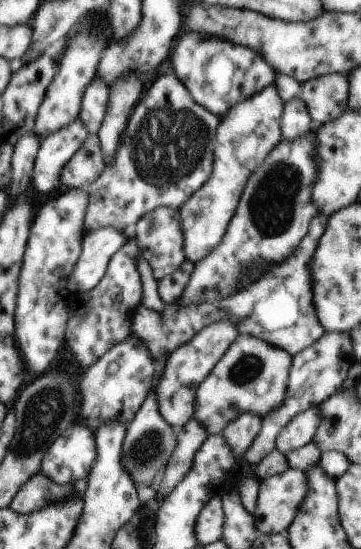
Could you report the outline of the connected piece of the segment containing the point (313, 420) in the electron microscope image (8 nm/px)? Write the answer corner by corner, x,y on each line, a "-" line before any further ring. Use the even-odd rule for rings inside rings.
312,406
305,412
295,415
277,435
275,448
286,454
304,447
314,439
320,425
319,406

